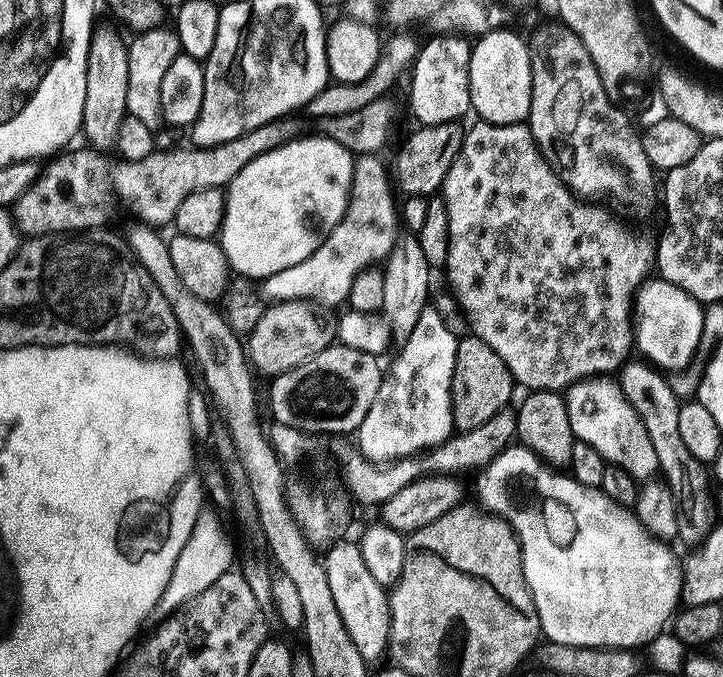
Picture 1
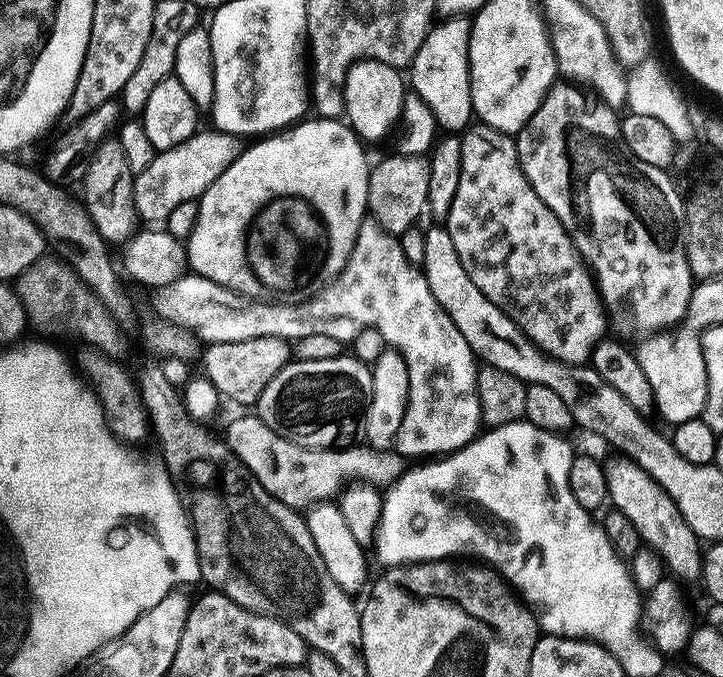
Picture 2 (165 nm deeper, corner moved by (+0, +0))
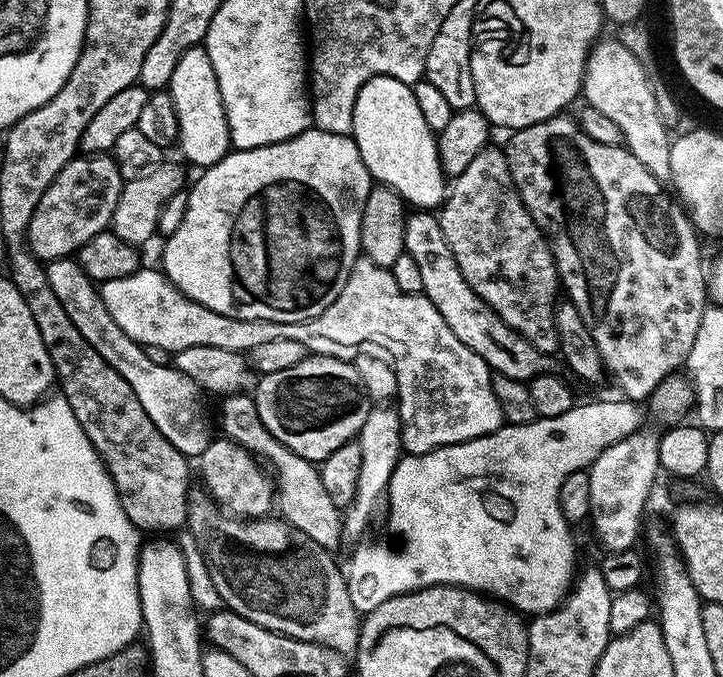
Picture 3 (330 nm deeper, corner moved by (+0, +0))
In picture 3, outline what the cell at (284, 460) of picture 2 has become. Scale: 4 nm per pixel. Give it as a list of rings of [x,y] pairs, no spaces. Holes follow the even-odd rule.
[[[212,438],[206,450],[198,458],[200,480],[205,492],[220,505],[227,515],[237,518],[260,518],[274,508],[274,480],[264,476],[257,457],[233,440]],[[257,464],[257,465],[256,465]],[[269,511],[269,512],[268,512]]]

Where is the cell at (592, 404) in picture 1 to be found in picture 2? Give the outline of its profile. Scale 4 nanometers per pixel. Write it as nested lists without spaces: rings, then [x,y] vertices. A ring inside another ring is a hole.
[[[627,458],[607,461],[604,464],[606,474],[606,486],[611,507],[622,510],[630,522],[634,522],[641,541],[653,551],[660,553],[660,559],[664,561],[664,567],[669,573],[678,574],[699,573],[702,568],[702,544],[690,530],[690,526],[682,518],[678,506],[674,506],[674,498],[646,474],[634,461]]]

